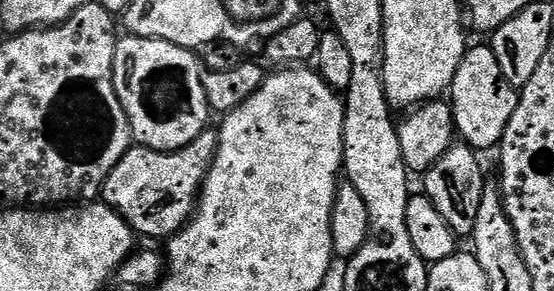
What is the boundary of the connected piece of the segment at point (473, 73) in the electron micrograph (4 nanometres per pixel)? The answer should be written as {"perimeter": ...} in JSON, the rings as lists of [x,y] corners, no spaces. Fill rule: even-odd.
{"perimeter":[[[469,45],[464,51],[462,64],[458,64],[458,72],[454,72],[454,80],[450,87],[450,105],[456,121],[457,135],[477,152],[485,152],[499,147],[502,136],[506,132],[506,124],[510,124],[510,116],[514,116],[514,108],[520,95],[517,87],[502,76],[502,68],[494,57],[491,45]]]}

